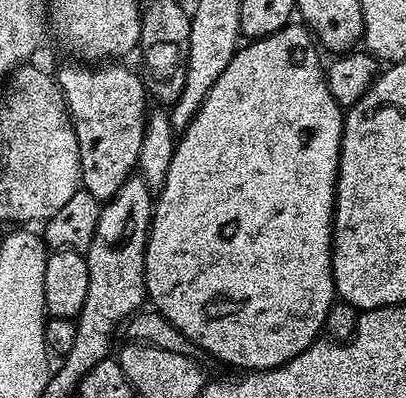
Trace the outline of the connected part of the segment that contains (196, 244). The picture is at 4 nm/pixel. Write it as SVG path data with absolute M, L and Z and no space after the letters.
M297 21L290 22L288 27L281 27L267 37L254 39L238 46L235 57L231 57L231 65L227 65L227 69L223 69L219 81L215 81L215 85L211 85L211 93L207 93L203 105L199 109L199 113L191 121L191 125L186 131L180 132L173 148L171 169L167 169L165 188L156 192L153 219L149 222L149 240L145 246L145 293L148 302L152 304L160 315L167 317L167 321L171 321L171 325L175 325L175 329L179 329L179 333L187 336L193 342L194 348L200 349L202 347L207 354L214 355L215 358L222 359L223 362L230 363L233 367L245 367L241 369L246 372L272 371L274 367L281 367L287 361L291 361L291 357L303 353L303 349L311 346L320 336L317 334L320 333L321 326L324 325L325 318L329 315L329 306L335 303L335 292L333 290L333 202L337 199L337 166L341 160L341 134L345 128L345 120L343 118L343 108L337 104L335 97L331 97L331 89L325 80L326 68L323 63L321 67L321 59L317 56L317 51L319 52L318 44L315 42L309 28Z

